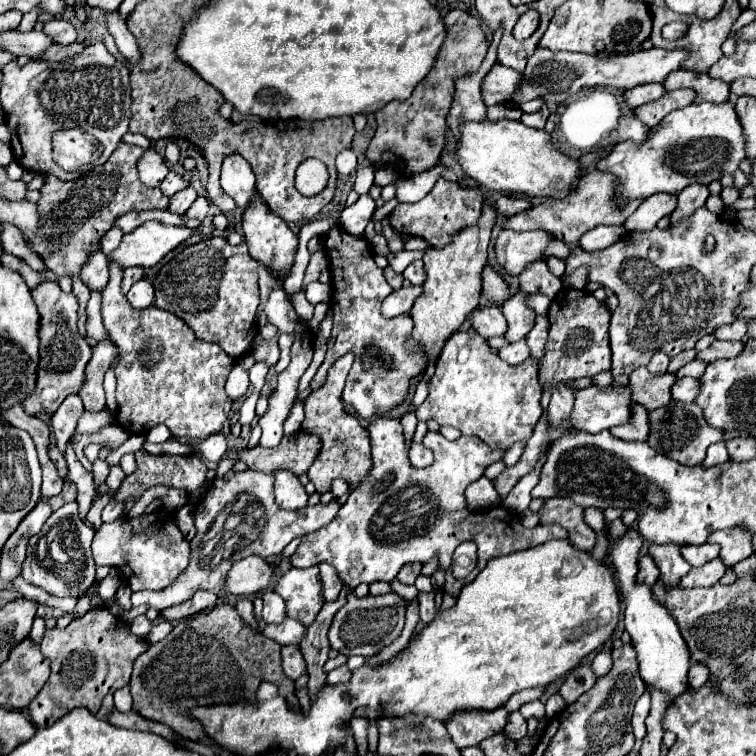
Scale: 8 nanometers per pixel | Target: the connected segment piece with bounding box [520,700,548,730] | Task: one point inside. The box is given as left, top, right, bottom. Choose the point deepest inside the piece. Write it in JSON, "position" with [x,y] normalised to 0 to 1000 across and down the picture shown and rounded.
{"position":[705,938]}

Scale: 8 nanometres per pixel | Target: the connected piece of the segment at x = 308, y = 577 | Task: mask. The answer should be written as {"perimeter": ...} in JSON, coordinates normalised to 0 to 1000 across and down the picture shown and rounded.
{"perimeter":[[[419,747],[405,754],[384,751],[376,762],[365,767],[362,783],[376,791],[378,815],[394,820],[402,828],[413,825],[430,796]]]}

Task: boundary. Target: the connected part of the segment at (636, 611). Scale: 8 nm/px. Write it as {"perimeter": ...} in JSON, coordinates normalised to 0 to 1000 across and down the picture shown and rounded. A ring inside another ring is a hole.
{"perimeter":[[[831,701],[828,709],[812,720],[812,728],[807,730],[815,762],[820,770],[820,778],[828,791],[828,810],[825,810],[825,825],[836,844],[836,854],[841,857],[844,876],[847,876],[847,894],[868,913],[876,913],[881,918],[878,931],[889,934],[897,921],[902,921],[910,913],[910,886],[913,886],[913,868],[910,857],[899,841],[899,833],[894,831],[894,823],[884,812],[884,807],[870,799],[862,788],[860,775],[841,772],[839,762],[844,757],[844,730],[849,722],[849,712],[844,704]]]}

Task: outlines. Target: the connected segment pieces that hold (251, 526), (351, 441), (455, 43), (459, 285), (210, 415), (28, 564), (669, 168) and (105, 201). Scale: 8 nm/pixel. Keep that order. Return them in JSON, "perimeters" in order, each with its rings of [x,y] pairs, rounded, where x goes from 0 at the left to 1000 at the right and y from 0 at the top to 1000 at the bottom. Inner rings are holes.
{"perimeters":[[[[302,622],[296,630],[280,635],[280,640],[270,648],[270,653],[272,656],[267,656],[257,672],[259,709],[251,717],[254,730],[246,754],[222,778],[212,783],[201,783],[201,780],[177,783],[172,791],[176,803],[196,799],[209,807],[217,807],[228,799],[241,799],[259,780],[280,780],[294,794],[302,788],[296,783],[296,762],[302,759],[310,743],[333,733],[347,738],[370,733],[389,712],[418,704],[426,696],[437,693],[444,685],[447,675],[452,672],[452,664],[447,659],[439,659],[439,664],[434,667],[405,669],[405,675],[370,675],[368,667],[362,664],[360,627],[341,622],[328,622],[328,624]],[[317,661],[323,664],[320,680],[317,680]]],[[[452,471],[434,495],[434,508],[429,513],[415,516],[405,532],[402,532],[402,545],[405,553],[399,558],[399,566],[407,571],[418,571],[418,577],[426,579],[426,595],[421,601],[421,606],[415,608],[413,619],[407,622],[407,632],[410,638],[418,643],[421,653],[429,653],[437,648],[437,640],[442,632],[455,632],[463,640],[463,648],[471,646],[471,640],[476,640],[476,635],[487,627],[487,619],[492,616],[489,611],[489,582],[487,582],[487,571],[484,566],[476,563],[476,558],[455,545],[452,537],[452,513],[455,513],[455,503],[463,492],[463,484],[468,479],[468,471]]],[[[598,13],[585,26],[590,34],[590,53],[587,53],[566,101],[548,116],[548,122],[540,132],[534,132],[534,135],[521,132],[511,143],[497,148],[500,172],[487,193],[484,206],[489,209],[492,217],[495,214],[519,217],[529,233],[561,228],[579,217],[579,212],[590,196],[590,185],[593,185],[590,148],[598,135],[601,106],[611,98],[630,93],[646,66],[646,58],[638,45],[632,24],[624,24],[619,16]]],[[[640,267],[638,272],[638,286],[630,296],[616,299],[606,304],[595,323],[590,323],[585,331],[566,328],[561,333],[561,352],[566,370],[561,373],[561,386],[545,405],[545,423],[548,423],[548,442],[545,452],[540,455],[542,460],[558,455],[563,463],[566,479],[571,474],[579,474],[587,452],[614,429],[614,423],[632,407],[635,402],[635,386],[638,386],[638,354],[646,341],[646,323],[648,323],[648,310],[656,296],[659,280],[656,272]]],[[[146,354],[146,373],[135,386],[135,421],[148,452],[159,466],[153,484],[156,558],[169,574],[190,574],[209,561],[220,561],[233,579],[267,585],[294,569],[307,529],[296,519],[296,505],[310,476],[288,455],[259,450],[238,421],[209,407],[180,410],[159,384],[161,354]]],[[[87,667],[74,675],[58,693],[58,698],[37,714],[34,741],[29,749],[29,765],[45,775],[58,778],[69,788],[108,788],[124,770],[124,738],[122,738],[124,701],[114,696],[103,683],[103,667]]],[[[960,135],[960,138],[913,138],[910,143],[886,148],[884,153],[878,153],[878,159],[873,159],[873,164],[868,169],[862,169],[857,175],[857,183],[847,190],[839,188],[820,188],[812,193],[812,198],[796,209],[788,222],[794,228],[807,228],[815,233],[815,262],[820,270],[831,270],[841,262],[857,262],[868,254],[886,254],[886,257],[897,257],[902,254],[902,249],[913,246],[913,243],[939,243],[944,238],[952,238],[952,233],[958,228],[971,230],[976,217],[987,209],[987,196],[984,196],[984,180],[981,180],[981,167],[976,161],[976,153],[971,148],[971,138]]],[[[159,190],[151,204],[143,209],[138,220],[124,222],[114,233],[103,233],[95,241],[82,241],[69,230],[58,233],[58,243],[53,249],[50,275],[50,307],[34,315],[40,331],[56,341],[56,347],[71,362],[95,368],[95,386],[103,394],[103,434],[106,442],[114,444],[114,402],[119,397],[119,384],[106,370],[106,357],[114,349],[116,339],[132,331],[135,312],[151,299],[153,288],[172,278],[201,278],[201,275],[222,275],[222,259],[212,254],[212,249],[196,249],[183,235],[180,214],[188,209],[190,196]]]]}

